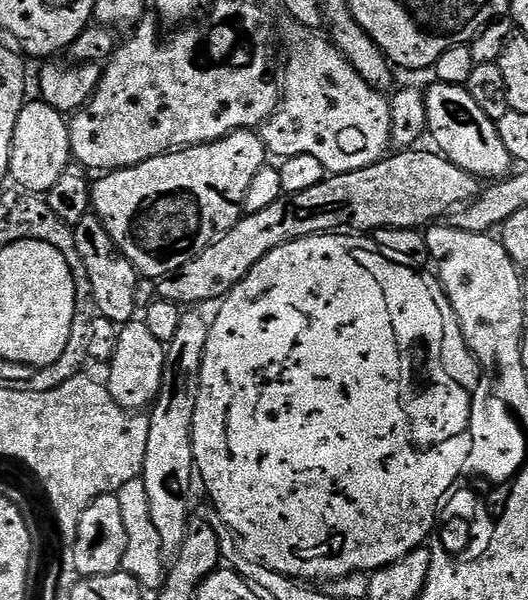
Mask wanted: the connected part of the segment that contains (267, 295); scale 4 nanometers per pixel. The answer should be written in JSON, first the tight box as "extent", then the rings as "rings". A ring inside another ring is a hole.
{"extent":[193,233,481,581],"rings":[[[336,233],[333,235],[310,235],[304,239],[298,239],[292,243],[281,245],[277,249],[273,249],[273,253],[269,253],[265,257],[261,257],[261,261],[257,261],[257,265],[253,265],[253,269],[246,277],[239,282],[234,289],[227,295],[224,295],[221,302],[218,304],[219,312],[215,315],[215,320],[210,320],[207,328],[207,344],[205,345],[205,357],[201,365],[201,377],[199,378],[199,396],[197,397],[197,409],[193,413],[193,453],[195,454],[195,469],[198,478],[203,479],[203,487],[207,490],[207,495],[211,498],[211,503],[216,507],[218,518],[222,519],[224,525],[235,531],[236,536],[241,540],[242,546],[259,562],[265,564],[269,569],[273,569],[277,573],[287,575],[291,579],[300,581],[319,581],[315,579],[347,579],[350,575],[355,575],[358,571],[370,573],[379,571],[385,565],[389,565],[393,561],[397,561],[401,557],[405,557],[413,549],[424,546],[428,542],[427,538],[432,538],[433,532],[437,527],[439,514],[435,511],[435,499],[439,499],[439,495],[451,495],[454,484],[462,477],[463,471],[467,471],[469,464],[463,460],[463,455],[455,451],[454,446],[443,440],[443,426],[453,426],[455,430],[462,430],[463,423],[467,419],[467,403],[476,391],[465,391],[463,385],[457,383],[457,379],[461,383],[465,383],[465,375],[461,373],[471,373],[471,371],[463,371],[461,367],[481,367],[480,360],[477,358],[474,351],[467,346],[463,339],[463,330],[459,328],[459,323],[455,319],[455,310],[451,307],[451,302],[445,297],[440,298],[438,294],[434,295],[429,291],[429,285],[423,273],[409,269],[405,265],[399,265],[394,260],[388,259],[382,251],[373,246],[370,238],[364,237],[359,233]],[[415,342],[425,342],[427,347],[430,347],[430,352],[433,357],[443,359],[443,373],[440,377],[436,372],[434,386],[429,389],[417,389],[417,385],[413,385],[412,372],[417,366],[417,360],[412,354],[412,347]],[[399,389],[409,394],[406,395],[402,407],[399,407]]]}

